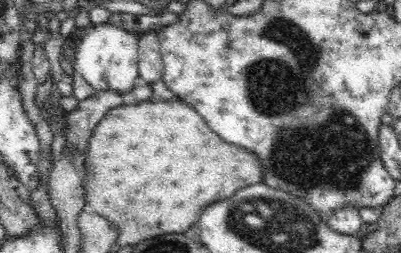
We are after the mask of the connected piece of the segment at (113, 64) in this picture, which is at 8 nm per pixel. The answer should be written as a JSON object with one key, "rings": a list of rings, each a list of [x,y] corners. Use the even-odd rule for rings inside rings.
{"rings":[[[109,22],[92,24],[91,27],[86,29],[85,34],[78,38],[78,44],[76,44],[74,50],[75,54],[72,60],[74,72],[82,75],[95,90],[115,90],[121,92],[121,94],[129,95],[130,90],[138,84],[138,34],[134,31],[124,30]]]}

